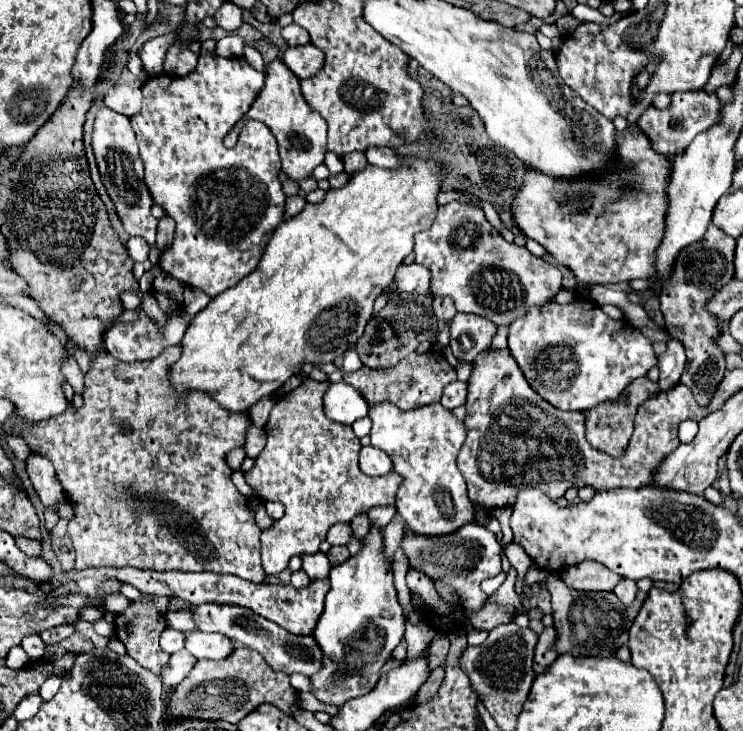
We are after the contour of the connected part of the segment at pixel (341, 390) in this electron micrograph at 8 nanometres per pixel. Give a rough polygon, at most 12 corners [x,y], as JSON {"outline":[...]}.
{"outline":[[329,383],[323,411],[333,423],[367,417],[369,405],[351,385]]}

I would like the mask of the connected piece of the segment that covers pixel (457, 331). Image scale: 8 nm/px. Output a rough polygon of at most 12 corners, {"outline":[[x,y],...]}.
{"outline":[[457,313],[449,347],[459,361],[473,361],[491,345],[489,319]]}

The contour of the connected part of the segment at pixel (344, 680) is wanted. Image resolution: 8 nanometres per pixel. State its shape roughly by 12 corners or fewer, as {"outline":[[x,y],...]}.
{"outline":[[369,527],[331,569],[311,681],[341,707],[375,687],[405,617]]}

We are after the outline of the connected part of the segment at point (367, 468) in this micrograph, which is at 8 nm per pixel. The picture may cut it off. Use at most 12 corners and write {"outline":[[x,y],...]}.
{"outline":[[363,447],[359,469],[365,475],[387,475],[391,459],[375,449]]}

